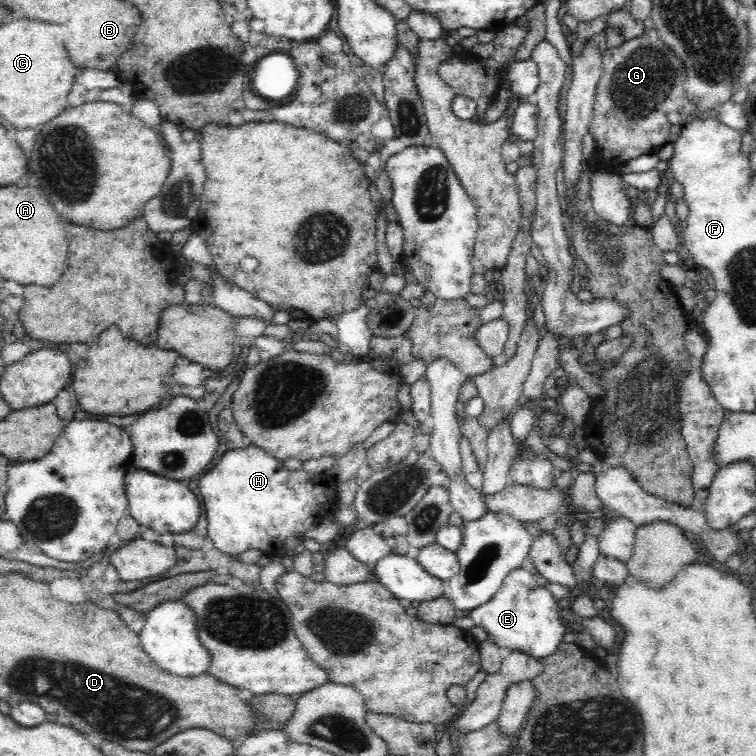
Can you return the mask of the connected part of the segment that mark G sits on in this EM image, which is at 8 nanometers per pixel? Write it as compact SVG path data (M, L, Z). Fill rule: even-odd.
M656 28L618 48L602 51L602 76L596 87L593 121L589 133L595 138L595 154L601 160L599 172L617 173L622 164L642 154L657 154L669 142L671 124L666 114L685 113L691 118L696 104L685 96L684 63L665 47Z

